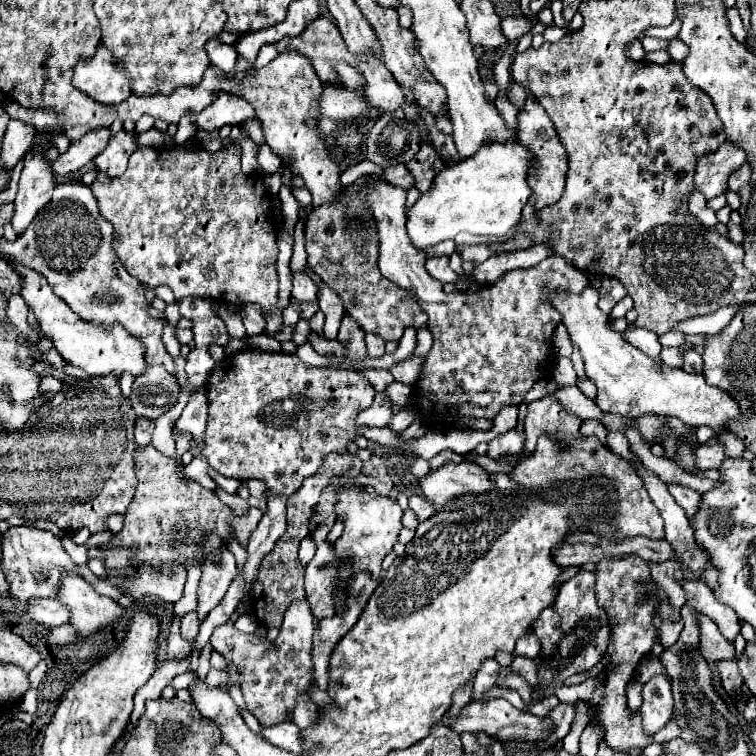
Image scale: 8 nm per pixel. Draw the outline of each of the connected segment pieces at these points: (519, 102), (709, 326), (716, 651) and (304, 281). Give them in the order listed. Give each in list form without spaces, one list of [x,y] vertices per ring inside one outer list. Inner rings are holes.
[[[511,84],[511,88],[509,88],[509,92],[507,92],[507,98],[509,98],[509,102],[511,104],[515,104],[517,108],[521,108],[523,104],[525,104],[525,98],[527,98],[527,92],[519,86],[519,84]]]
[[[725,306],[725,308],[719,308],[717,314],[707,314],[707,316],[689,318],[685,322],[679,322],[677,326],[673,326],[673,330],[681,332],[681,334],[705,334],[705,336],[713,336],[713,334],[719,334],[729,324],[729,320],[735,316],[735,312],[739,308],[741,306]]]
[[[701,614],[701,618],[697,618],[697,622],[699,622],[699,650],[701,650],[701,656],[707,662],[733,660],[735,658],[733,642],[723,638],[717,624],[703,614]]]
[[[293,272],[293,298],[299,302],[317,300],[317,284],[303,272]]]

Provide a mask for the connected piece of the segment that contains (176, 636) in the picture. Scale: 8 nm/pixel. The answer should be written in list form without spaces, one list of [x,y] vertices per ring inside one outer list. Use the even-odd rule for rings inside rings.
[[[175,616],[173,624],[171,624],[171,634],[167,638],[167,660],[183,660],[189,656],[191,652],[191,644],[185,642],[181,638],[181,632],[179,632],[179,624],[181,624],[181,618]]]

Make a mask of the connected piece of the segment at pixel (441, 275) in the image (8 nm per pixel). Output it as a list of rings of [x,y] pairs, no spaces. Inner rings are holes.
[[[443,256],[443,258],[429,258],[427,260],[427,272],[439,280],[441,284],[447,284],[447,282],[457,282],[457,274],[449,268],[449,258]]]

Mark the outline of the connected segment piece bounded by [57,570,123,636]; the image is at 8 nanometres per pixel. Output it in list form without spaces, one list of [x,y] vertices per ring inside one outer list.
[[[61,570],[57,600],[69,608],[69,624],[85,636],[91,636],[101,628],[111,628],[123,614],[123,608],[115,600],[99,596],[89,582],[77,574],[65,574],[65,570]]]

